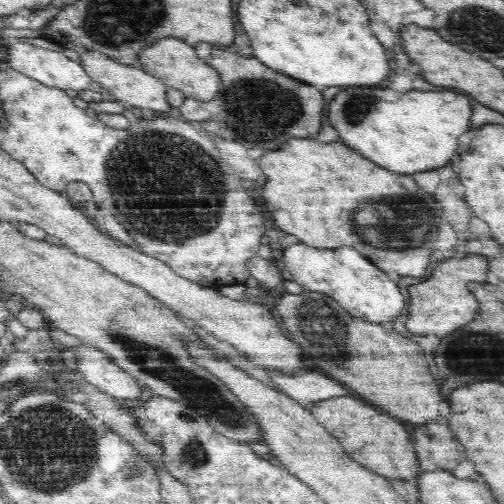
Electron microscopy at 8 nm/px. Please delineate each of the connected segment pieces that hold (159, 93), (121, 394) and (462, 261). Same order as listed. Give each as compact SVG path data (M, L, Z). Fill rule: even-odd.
M71 51L76 56L82 66L85 67L88 76L92 77L94 82L102 85L107 92L114 95L114 98L126 106L138 111L141 108L148 108L164 115L171 107L167 101L167 90L169 89L159 78L147 73L139 65L123 65L108 58L104 54L94 51Z
M74 346L70 349L76 357L82 379L118 400L135 401L141 395L139 382L119 368L102 350L94 346Z
M471 252L439 260L431 276L421 283L410 285L410 314L408 314L408 332L411 334L436 334L438 338L448 336L452 330L472 322L478 310L477 298L470 294L468 282L486 283L488 280L488 259L486 254Z

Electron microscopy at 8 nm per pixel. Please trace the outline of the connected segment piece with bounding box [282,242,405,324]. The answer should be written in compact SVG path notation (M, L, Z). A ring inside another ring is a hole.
M302 242L283 249L282 266L288 269L294 280L304 289L323 291L324 294L331 295L356 318L379 324L396 320L404 310L404 295L386 272L364 256L366 255L344 244L340 248L328 248L314 247Z

